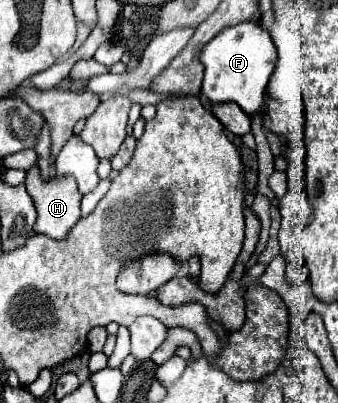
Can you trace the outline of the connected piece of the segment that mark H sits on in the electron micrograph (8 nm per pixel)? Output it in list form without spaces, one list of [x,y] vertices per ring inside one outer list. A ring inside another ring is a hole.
[[[31,168],[27,172],[27,192],[31,194],[33,200],[37,200],[37,222],[33,226],[35,234],[45,234],[49,238],[63,238],[73,226],[75,222],[81,218],[81,194],[73,182],[73,178],[55,178],[55,180],[41,180],[39,176],[39,168]]]

